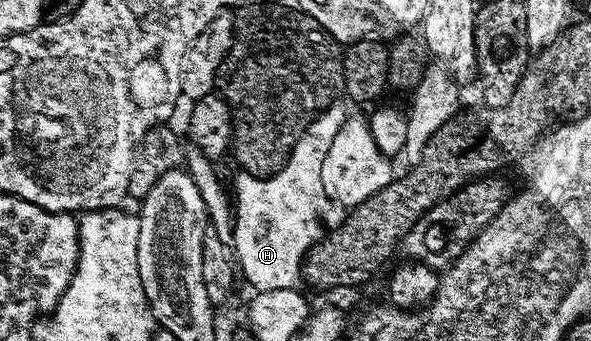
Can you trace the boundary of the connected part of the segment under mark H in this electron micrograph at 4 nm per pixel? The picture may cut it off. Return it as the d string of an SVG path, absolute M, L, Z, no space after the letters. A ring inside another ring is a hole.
M337 107L326 108L310 122L305 135L294 146L288 162L274 176L258 178L244 174L238 175L231 247L235 253L236 263L239 265L240 275L246 276L254 284L254 289L266 292L280 288L297 288L302 283L301 263L304 262L310 248L323 235L321 220L317 217L317 207L320 206L321 200L323 201L321 190L323 158L327 158L327 150L331 150L331 142L335 142L335 134L339 134L339 130L347 119L347 112Z

